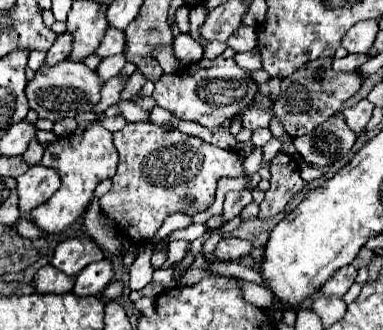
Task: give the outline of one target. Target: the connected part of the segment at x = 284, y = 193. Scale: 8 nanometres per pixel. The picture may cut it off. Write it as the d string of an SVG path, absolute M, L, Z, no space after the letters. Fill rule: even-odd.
M280 150L278 156L272 160L270 170L270 190L266 192L264 202L260 204L260 218L272 218L282 212L290 198L304 186L304 180L300 178L300 168L288 152Z

